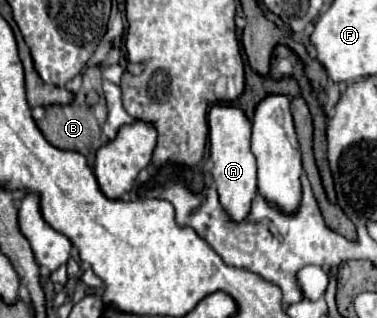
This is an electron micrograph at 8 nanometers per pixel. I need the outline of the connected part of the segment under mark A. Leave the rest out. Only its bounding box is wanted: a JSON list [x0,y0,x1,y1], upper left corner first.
[208,105,256,221]

